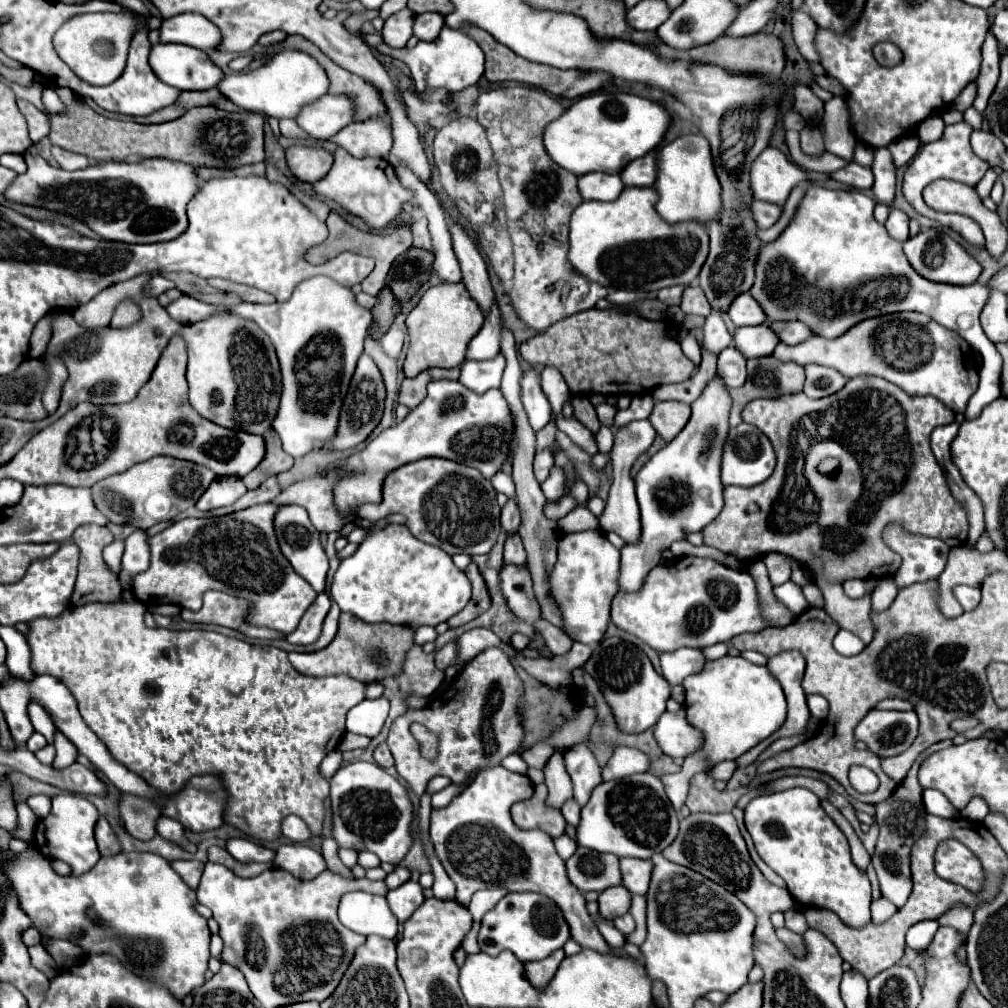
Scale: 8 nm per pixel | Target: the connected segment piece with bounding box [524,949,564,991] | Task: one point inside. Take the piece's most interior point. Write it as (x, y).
(539, 973)

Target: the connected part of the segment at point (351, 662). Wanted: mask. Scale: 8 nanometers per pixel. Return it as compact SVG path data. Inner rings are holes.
M340 613L338 631L333 641L324 649L312 653L288 653L290 663L298 669L298 673L312 677L330 675L348 675L352 679L370 683L382 681L384 677L398 675L402 671L402 661L412 643L414 629L408 625L392 625L392 623L364 623L352 613ZM356 637L356 644L354 644ZM323 654L330 654L324 657ZM322 655L322 657L316 657Z

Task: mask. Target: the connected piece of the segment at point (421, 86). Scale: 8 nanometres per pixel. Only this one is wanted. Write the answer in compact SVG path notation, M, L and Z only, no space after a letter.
M444 27L440 31L440 37L432 43L418 43L414 49L390 49L385 43L380 44L376 49L386 55L398 57L400 61L404 61L410 71L412 71L412 79L414 79L414 89L416 93L424 93L430 89L448 89L448 91L462 91L470 85L476 85L478 79L484 73L484 53L478 47L478 43L466 35L460 29L450 29Z

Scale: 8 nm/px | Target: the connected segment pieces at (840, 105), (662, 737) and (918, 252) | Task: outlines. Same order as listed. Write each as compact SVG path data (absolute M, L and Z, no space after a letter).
M832 97L824 105L824 117L820 121L820 129L824 135L826 151L842 157L844 161L854 161L854 133L848 123L848 109L842 97Z
M678 685L672 689L672 697L680 701L682 709L678 713L664 713L654 725L654 737L660 749L670 757L686 757L702 745L702 735L696 731L684 713L684 689Z
M924 229L916 237L910 237L904 243L904 255L908 257L910 265L916 269L916 273L924 275L928 281L936 283L952 283L952 285L970 285L978 279L982 267L946 233L938 229Z

